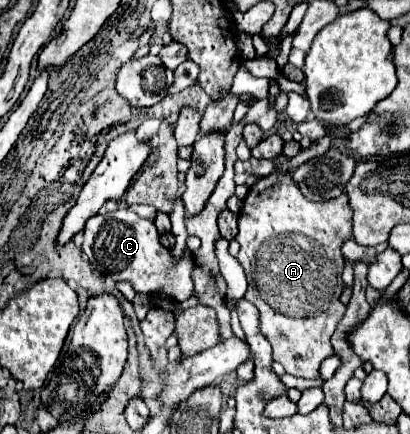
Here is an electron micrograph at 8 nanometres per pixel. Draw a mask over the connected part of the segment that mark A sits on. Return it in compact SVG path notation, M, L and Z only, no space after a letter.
M276 171L264 179L258 179L240 209L238 215L238 235L240 251L236 259L244 267L248 279L246 299L254 303L260 311L260 329L264 337L272 343L274 361L278 361L286 373L304 379L318 379L320 363L332 355L330 337L340 323L346 305L340 303L342 285L342 243L352 235L352 211L348 207L348 197L332 199L332 203L312 203L300 195L300 189L292 183L292 171Z

